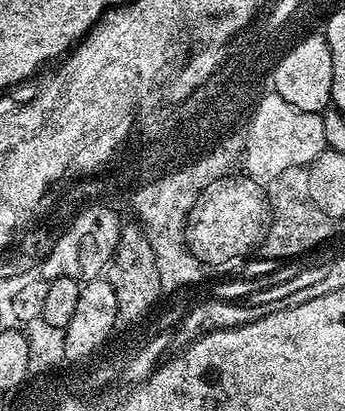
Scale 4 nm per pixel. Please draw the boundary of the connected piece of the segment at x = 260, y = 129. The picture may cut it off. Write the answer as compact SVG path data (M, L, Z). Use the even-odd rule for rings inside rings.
M269 97L265 104L261 105L257 120L253 121L252 133L243 141L245 147L244 168L249 171L257 171L260 165L266 165L273 169L274 174L283 172L285 168L308 167L327 147L325 141L329 133L325 130L324 116L321 113L307 111L305 114L297 112L297 108L290 108L277 97Z

